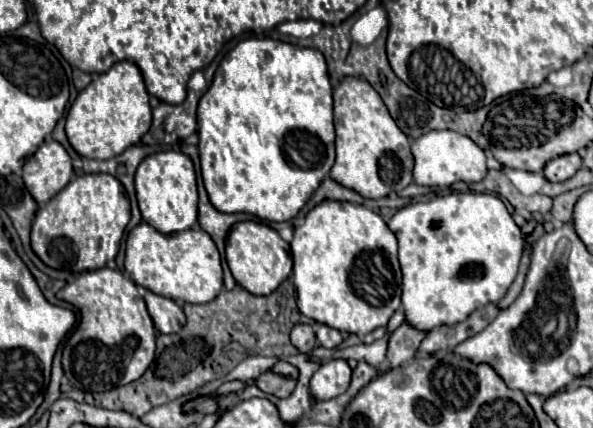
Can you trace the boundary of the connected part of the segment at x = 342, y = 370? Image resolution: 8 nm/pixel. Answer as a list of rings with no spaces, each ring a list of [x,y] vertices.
[[[332,359],[312,375],[310,379],[310,391],[314,397],[320,399],[332,399],[342,395],[350,385],[352,369],[344,359]]]

